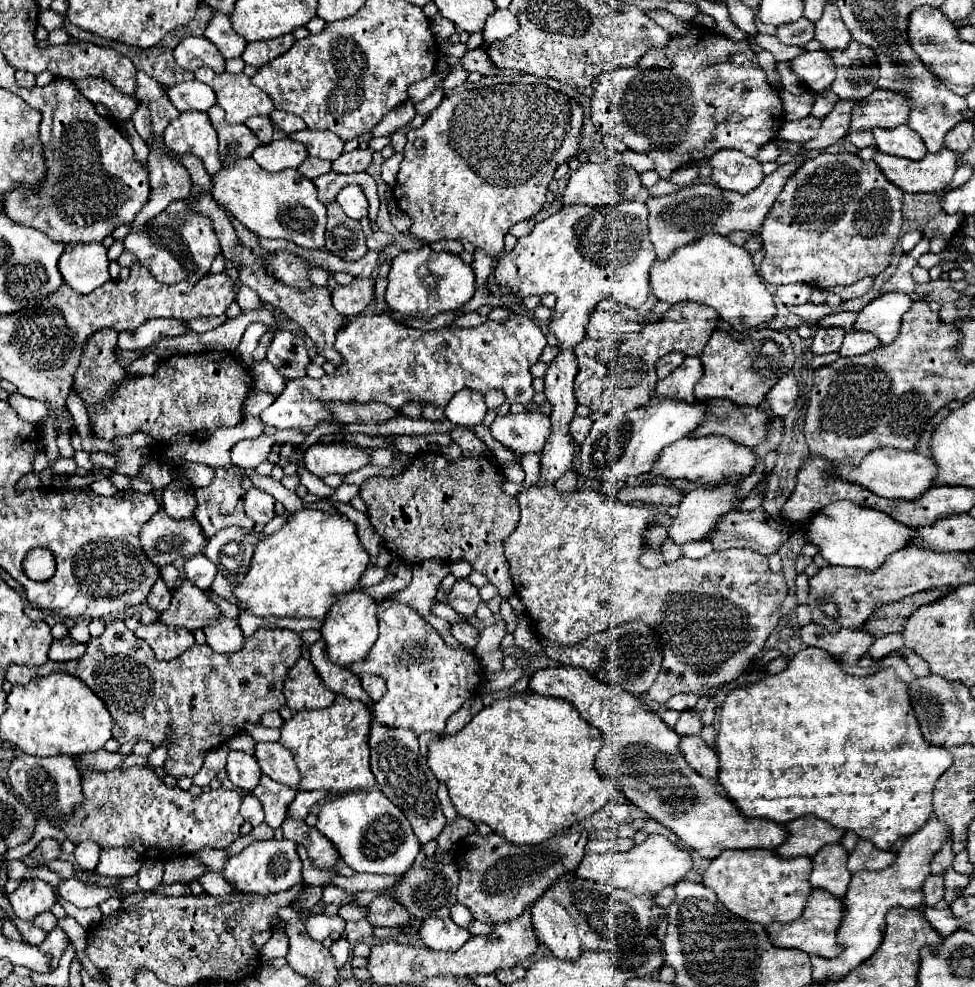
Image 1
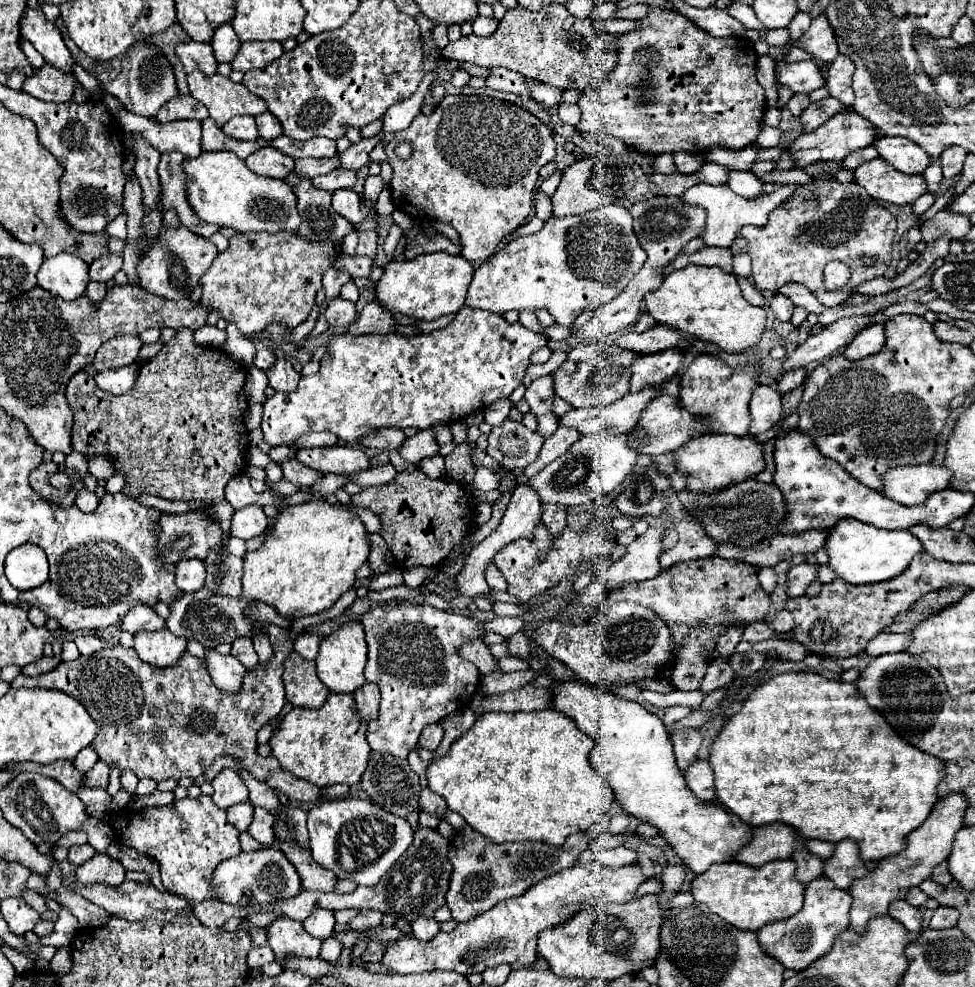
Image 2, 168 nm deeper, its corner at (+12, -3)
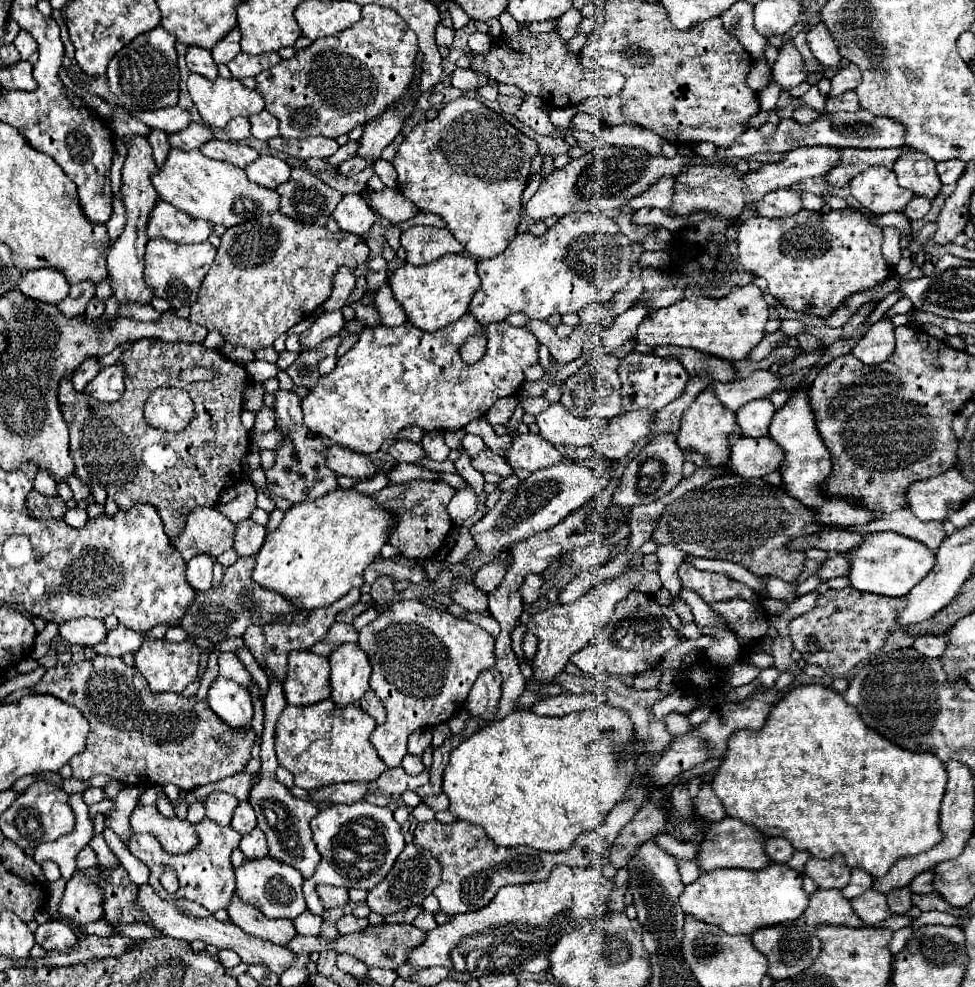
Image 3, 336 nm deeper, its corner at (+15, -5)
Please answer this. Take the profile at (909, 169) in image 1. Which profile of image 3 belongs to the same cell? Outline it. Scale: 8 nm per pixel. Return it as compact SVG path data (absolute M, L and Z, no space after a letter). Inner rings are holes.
M869 167L849 181L851 195L875 215L903 211L903 207L913 199L909 189L897 185L895 173L885 167Z

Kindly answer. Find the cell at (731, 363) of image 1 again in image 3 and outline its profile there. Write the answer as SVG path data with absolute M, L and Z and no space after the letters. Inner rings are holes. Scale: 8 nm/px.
M705 389L683 413L677 445L681 447L685 459L693 461L697 467L721 467L727 465L729 459L729 435L737 435L737 433L741 433L741 429L735 421L735 413L725 409L711 389Z

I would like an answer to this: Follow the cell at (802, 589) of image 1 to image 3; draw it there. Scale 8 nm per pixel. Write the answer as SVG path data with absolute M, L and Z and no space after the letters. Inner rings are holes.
M841 553L835 559L827 559L823 563L823 567L819 569L817 577L827 581L831 577L839 577L839 575L847 575L847 573L849 573L849 557L845 557L845 553Z

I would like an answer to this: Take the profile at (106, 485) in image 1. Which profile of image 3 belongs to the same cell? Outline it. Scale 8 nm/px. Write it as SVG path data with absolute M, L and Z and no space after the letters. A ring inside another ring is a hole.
M69 509L63 517L63 521L73 527L73 529L81 529L85 523L87 523L87 511L83 509Z

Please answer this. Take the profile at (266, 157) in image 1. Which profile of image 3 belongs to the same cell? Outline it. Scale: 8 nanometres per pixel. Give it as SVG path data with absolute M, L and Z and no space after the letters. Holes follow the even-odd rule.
M261 155L255 163L245 167L245 173L247 173L249 181L253 181L265 189L277 189L281 183L289 181L291 167L281 157Z

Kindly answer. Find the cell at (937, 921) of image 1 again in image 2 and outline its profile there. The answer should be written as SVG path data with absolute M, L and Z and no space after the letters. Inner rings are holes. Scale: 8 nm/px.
M896 901L892 903L892 907L888 909L888 915L894 917L896 921L900 921L910 933L920 935L922 933L922 911L912 907L906 901Z

